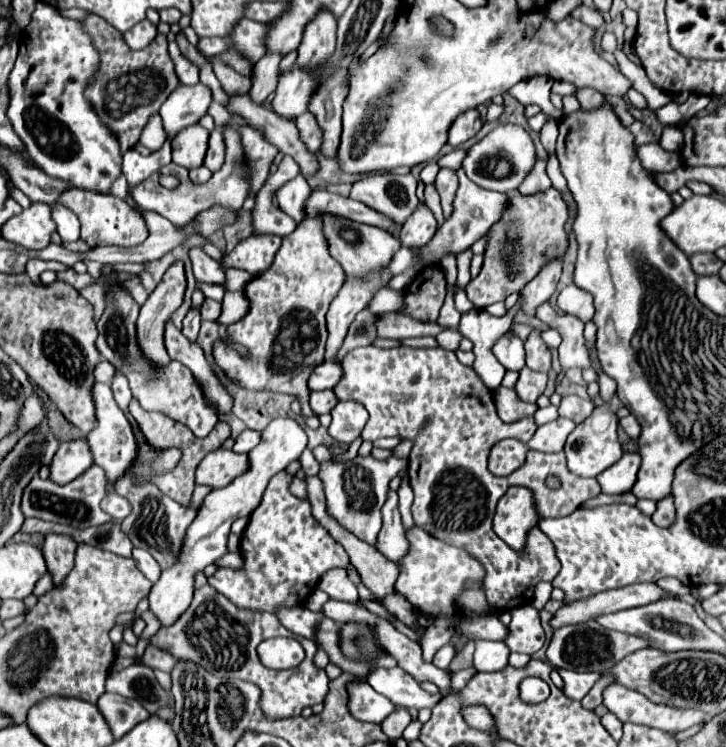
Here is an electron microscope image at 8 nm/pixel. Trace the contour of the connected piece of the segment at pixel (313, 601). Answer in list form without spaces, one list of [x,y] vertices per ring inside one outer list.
[[[315,589],[315,591],[307,597],[305,606],[311,611],[321,612],[321,607],[323,607],[329,599],[329,596],[325,592],[320,589]]]

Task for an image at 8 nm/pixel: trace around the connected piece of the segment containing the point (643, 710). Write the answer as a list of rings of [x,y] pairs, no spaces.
[[[617,683],[603,689],[603,705],[623,723],[655,725],[657,729],[671,731],[685,731],[705,719],[703,713],[695,713],[695,709],[667,709],[667,705],[651,705],[651,701],[641,693]]]

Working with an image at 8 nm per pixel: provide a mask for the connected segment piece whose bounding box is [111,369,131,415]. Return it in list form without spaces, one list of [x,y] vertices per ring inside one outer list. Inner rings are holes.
[[[115,369],[111,389],[113,389],[113,397],[119,405],[119,409],[127,415],[127,397],[131,397],[131,389],[129,389],[129,381],[125,379],[125,375],[119,369]]]

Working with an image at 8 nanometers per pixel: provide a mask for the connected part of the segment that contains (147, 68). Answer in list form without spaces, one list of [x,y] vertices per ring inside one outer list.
[[[89,13],[85,19],[81,19],[81,23],[83,31],[91,37],[93,47],[101,55],[99,69],[89,79],[83,95],[95,109],[99,121],[119,137],[119,147],[125,153],[135,147],[149,117],[159,111],[159,105],[163,105],[163,101],[179,85],[173,61],[167,53],[167,39],[165,35],[157,35],[147,45],[147,49],[131,51],[127,49],[127,45],[123,45],[121,33],[117,29],[111,29],[111,25],[107,25],[99,15]]]

